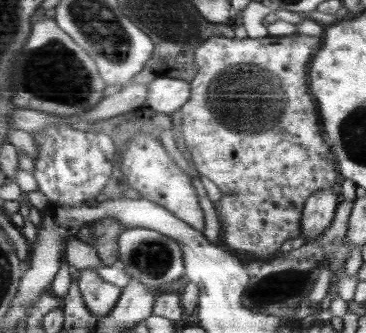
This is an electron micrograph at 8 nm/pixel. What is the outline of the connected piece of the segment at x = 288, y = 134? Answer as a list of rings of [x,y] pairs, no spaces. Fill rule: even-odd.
[[[224,35],[224,37],[216,37],[216,41],[214,41],[214,37],[210,37],[208,41],[203,41],[195,51],[196,76],[189,82],[190,97],[180,109],[182,142],[185,142],[187,150],[191,153],[192,165],[196,167],[200,175],[208,177],[224,193],[224,196],[218,200],[216,214],[221,228],[224,229],[226,243],[234,249],[250,251],[256,257],[272,257],[274,253],[278,253],[278,249],[284,241],[299,237],[305,203],[314,193],[331,189],[332,185],[336,185],[336,181],[338,181],[337,156],[331,147],[324,143],[324,135],[320,131],[320,121],[316,115],[316,105],[308,93],[306,71],[308,71],[310,59],[312,59],[314,51],[318,51],[318,47],[320,47],[320,37],[310,37],[310,35],[268,35],[248,39],[234,39],[233,36],[230,39]]]

